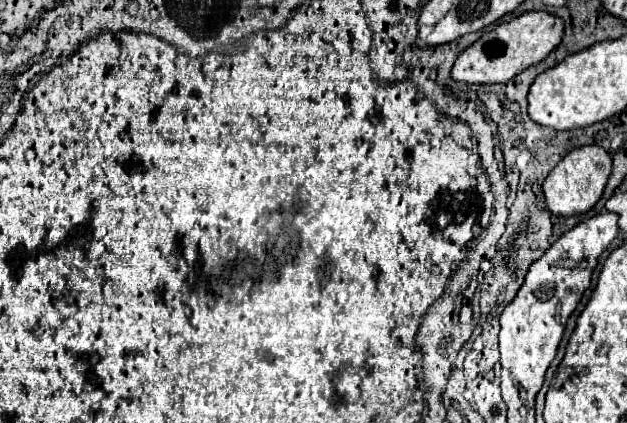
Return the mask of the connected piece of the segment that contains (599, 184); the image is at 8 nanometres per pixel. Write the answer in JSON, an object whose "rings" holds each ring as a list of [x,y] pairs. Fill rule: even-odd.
{"rings":[[[581,146],[571,150],[545,178],[543,194],[549,212],[555,216],[577,216],[587,214],[603,194],[607,178],[611,174],[611,156],[601,146]]]}

